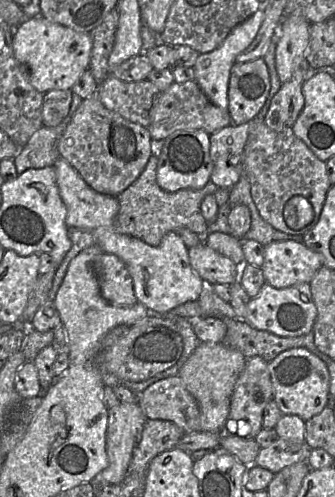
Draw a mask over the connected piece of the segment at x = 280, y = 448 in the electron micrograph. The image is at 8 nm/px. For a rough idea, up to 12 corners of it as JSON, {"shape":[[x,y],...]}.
{"shape":[[278,438],[260,448],[254,464],[275,474],[307,462],[306,441]]}

